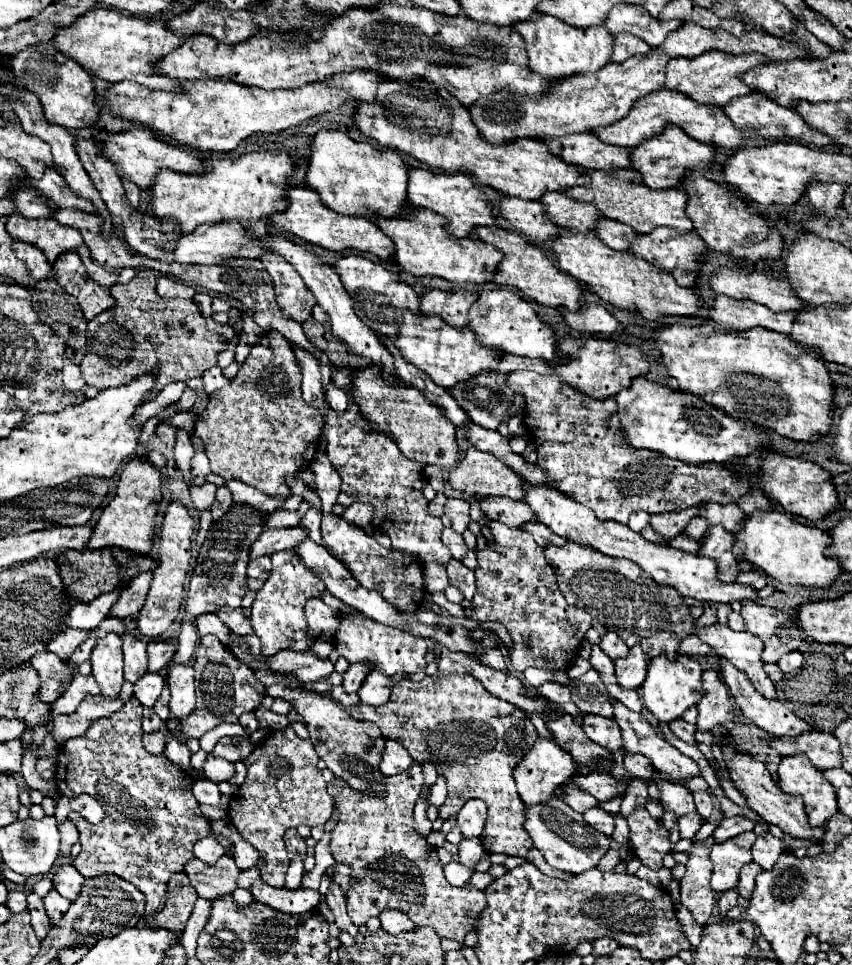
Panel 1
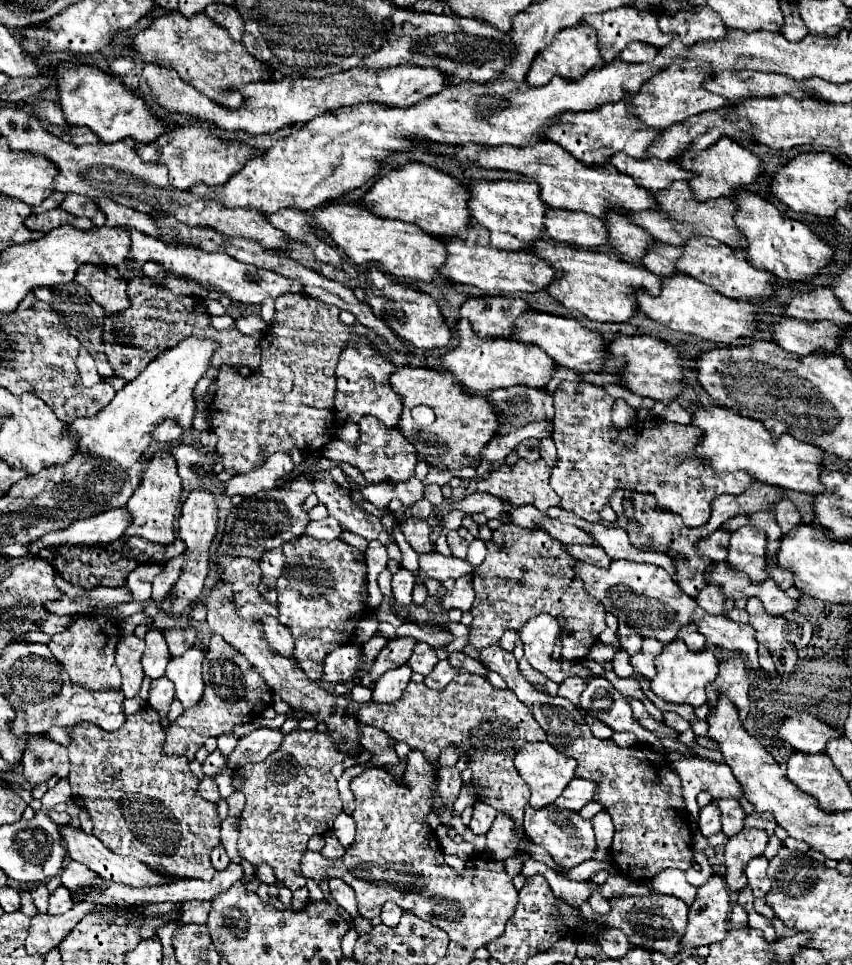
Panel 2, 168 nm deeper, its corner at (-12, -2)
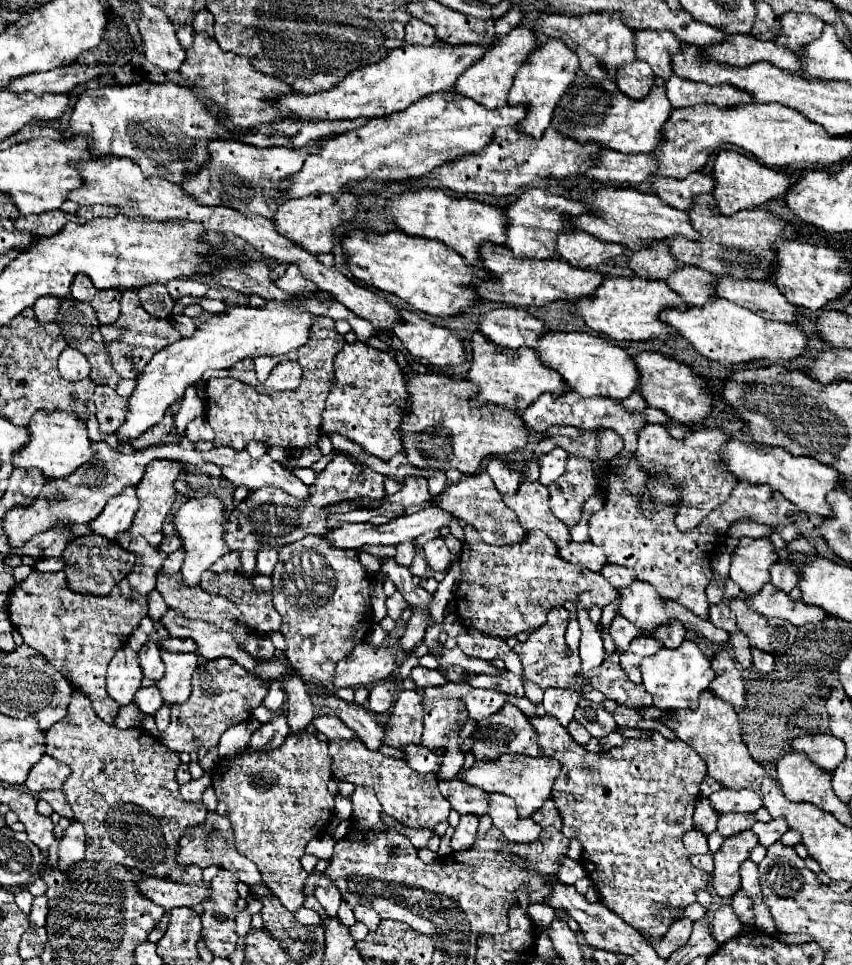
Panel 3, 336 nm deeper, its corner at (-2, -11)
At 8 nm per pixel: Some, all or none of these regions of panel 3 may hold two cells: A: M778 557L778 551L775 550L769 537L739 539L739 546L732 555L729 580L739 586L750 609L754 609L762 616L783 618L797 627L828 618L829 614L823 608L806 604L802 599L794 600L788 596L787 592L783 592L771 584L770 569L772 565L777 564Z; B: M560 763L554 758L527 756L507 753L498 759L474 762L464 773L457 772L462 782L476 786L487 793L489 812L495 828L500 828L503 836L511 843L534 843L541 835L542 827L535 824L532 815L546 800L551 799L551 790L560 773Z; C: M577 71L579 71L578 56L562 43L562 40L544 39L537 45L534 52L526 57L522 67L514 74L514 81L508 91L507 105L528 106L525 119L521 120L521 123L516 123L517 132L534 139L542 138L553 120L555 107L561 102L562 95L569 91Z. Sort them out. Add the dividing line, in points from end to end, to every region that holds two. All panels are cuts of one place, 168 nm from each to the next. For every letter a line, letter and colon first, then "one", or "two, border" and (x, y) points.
A: two, border (770, 582), (768, 581), (756, 593), (745, 597)
B: two, border (487, 793), (498, 792), (509, 795), (514, 800), (516, 812), (522, 816), (531, 817)
C: one

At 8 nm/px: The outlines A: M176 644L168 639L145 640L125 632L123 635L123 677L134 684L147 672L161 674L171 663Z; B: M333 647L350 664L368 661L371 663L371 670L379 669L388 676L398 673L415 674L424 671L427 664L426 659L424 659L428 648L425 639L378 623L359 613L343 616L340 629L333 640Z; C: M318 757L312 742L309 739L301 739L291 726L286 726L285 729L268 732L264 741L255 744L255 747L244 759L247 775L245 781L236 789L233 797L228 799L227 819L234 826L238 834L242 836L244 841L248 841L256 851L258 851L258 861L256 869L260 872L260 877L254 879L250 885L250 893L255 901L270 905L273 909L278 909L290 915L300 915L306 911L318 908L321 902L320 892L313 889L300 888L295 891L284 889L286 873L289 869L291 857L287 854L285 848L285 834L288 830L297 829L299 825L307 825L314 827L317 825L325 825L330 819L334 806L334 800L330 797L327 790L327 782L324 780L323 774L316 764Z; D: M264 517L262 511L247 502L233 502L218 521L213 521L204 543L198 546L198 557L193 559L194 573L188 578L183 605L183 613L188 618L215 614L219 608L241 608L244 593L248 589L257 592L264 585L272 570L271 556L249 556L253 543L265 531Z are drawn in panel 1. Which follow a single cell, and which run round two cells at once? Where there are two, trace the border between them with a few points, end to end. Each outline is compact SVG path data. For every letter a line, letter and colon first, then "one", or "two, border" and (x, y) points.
A: two, border (148, 641), (146, 643), (148, 671)
B: one
C: two, border (259, 877), (272, 887), (282, 888)
D: two, border (250, 557), (245, 573), (249, 588)

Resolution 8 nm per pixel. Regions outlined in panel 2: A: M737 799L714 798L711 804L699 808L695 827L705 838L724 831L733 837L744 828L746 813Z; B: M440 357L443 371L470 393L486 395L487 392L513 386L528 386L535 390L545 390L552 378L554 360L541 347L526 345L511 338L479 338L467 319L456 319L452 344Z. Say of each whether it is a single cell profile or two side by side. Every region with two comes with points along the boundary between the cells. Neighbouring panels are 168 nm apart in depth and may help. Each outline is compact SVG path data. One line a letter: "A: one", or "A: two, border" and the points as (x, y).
A: two, border (711, 804), (713, 803), (720, 812), (722, 830)
B: one

